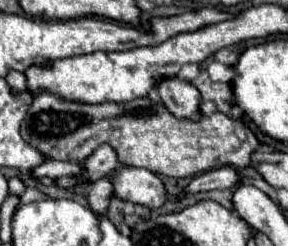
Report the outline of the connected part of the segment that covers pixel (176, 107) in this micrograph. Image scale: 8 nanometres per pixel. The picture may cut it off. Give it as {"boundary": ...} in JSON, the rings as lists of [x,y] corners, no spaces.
{"boundary":[[[167,78],[159,86],[159,96],[163,104],[169,108],[169,112],[177,118],[201,118],[199,104],[201,104],[201,94],[199,90],[183,82],[179,78]]]}

